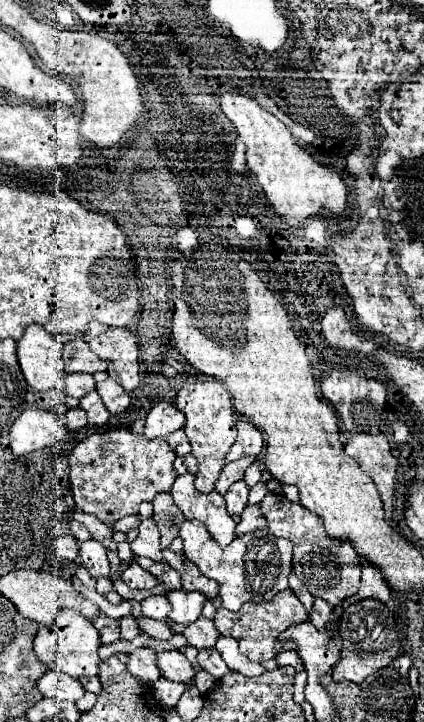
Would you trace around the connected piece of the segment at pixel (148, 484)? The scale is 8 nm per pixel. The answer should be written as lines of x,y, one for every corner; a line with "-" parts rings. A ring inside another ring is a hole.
127,428
91,434
81,440
67,458
75,504
85,514
93,514
103,520
107,526
123,516
137,514
141,502
153,502
159,492
171,492
171,484
177,478
177,472
173,470
177,454
171,450
167,440
135,436

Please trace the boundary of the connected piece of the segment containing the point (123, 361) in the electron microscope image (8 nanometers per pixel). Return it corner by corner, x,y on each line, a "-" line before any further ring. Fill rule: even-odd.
89,324
85,334
89,348
107,362
107,374
127,392
139,386
139,348
135,336
127,328

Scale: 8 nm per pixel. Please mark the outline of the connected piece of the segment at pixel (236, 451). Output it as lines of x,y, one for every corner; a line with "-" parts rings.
237,422
237,440
227,452
227,460
239,460
243,456
259,456
263,448
263,436
251,422

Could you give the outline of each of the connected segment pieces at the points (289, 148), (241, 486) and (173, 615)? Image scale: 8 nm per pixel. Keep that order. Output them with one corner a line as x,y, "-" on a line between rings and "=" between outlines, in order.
235,92
221,96
221,110
235,124
237,136
245,144
247,170
259,180
275,214
283,218
289,228
301,228
303,220
323,216
325,212
333,216
343,214
347,206
345,182
333,168
313,160
313,156
295,142
293,134
281,120
259,108
253,98
=
237,480
231,484
231,488
225,494
227,502
227,512
229,514
241,514
243,508
247,506
247,496
249,496
249,486
243,480
=
173,590
167,594
167,598
171,602
171,612
169,612
171,622
187,626
201,616
201,610
205,604
205,596
201,596
201,592

